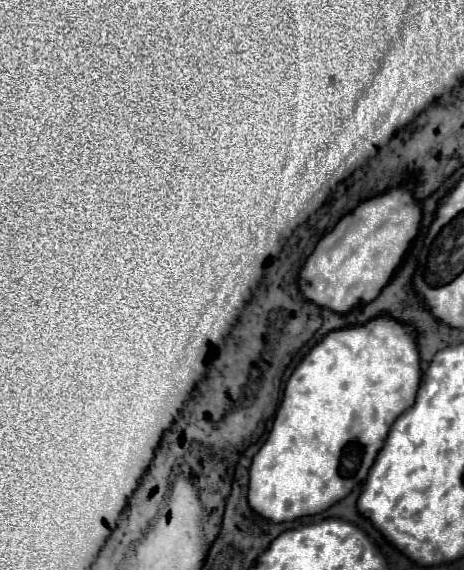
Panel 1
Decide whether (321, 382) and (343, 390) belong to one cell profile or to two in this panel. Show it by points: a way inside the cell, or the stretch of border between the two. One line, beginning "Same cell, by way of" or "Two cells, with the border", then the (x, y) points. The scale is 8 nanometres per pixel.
Same cell, by way of (332, 389)

